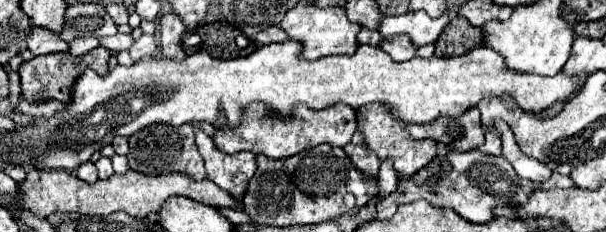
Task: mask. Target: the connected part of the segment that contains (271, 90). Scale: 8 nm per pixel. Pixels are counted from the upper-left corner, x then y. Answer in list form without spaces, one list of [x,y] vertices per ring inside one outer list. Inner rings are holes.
[[[284,41],[284,43],[270,43],[270,45],[262,45],[258,47],[252,55],[248,57],[240,57],[240,59],[214,59],[210,57],[206,51],[198,51],[194,55],[188,55],[184,61],[174,61],[174,59],[142,59],[140,63],[134,63],[130,67],[124,65],[116,65],[112,71],[108,71],[106,75],[98,75],[92,69],[86,69],[74,83],[72,93],[70,93],[70,103],[66,103],[66,109],[60,111],[58,115],[52,117],[40,117],[34,119],[30,125],[16,125],[18,135],[22,135],[22,139],[30,139],[30,143],[36,143],[40,151],[48,151],[50,143],[46,143],[46,135],[50,135],[50,127],[62,127],[62,123],[70,123],[70,131],[66,131],[66,139],[62,139],[62,143],[66,143],[66,149],[58,149],[58,157],[62,161],[66,161],[68,171],[72,171],[80,161],[88,161],[92,157],[92,153],[86,153],[84,149],[88,149],[90,145],[90,135],[88,135],[88,127],[84,127],[84,119],[94,113],[94,121],[98,115],[98,141],[94,137],[94,151],[100,151],[104,145],[110,145],[114,137],[124,135],[130,137],[154,123],[168,123],[172,127],[180,127],[184,123],[210,123],[214,127],[220,127],[218,119],[224,111],[226,115],[226,127],[236,129],[242,123],[244,117],[244,109],[252,103],[264,103],[270,111],[274,111],[276,115],[290,115],[294,111],[294,105],[304,103],[310,109],[322,109],[334,103],[346,103],[354,109],[360,109],[368,103],[388,103],[394,109],[394,115],[406,123],[432,123],[438,117],[458,117],[460,113],[464,113],[468,107],[474,107],[480,99],[484,99],[484,95],[510,95],[516,103],[520,103],[520,107],[524,111],[532,111],[532,113],[542,113],[548,107],[552,107],[556,101],[568,99],[578,87],[578,77],[568,77],[566,73],[558,73],[554,77],[538,77],[538,75],[530,75],[530,73],[522,73],[522,71],[510,71],[506,67],[506,61],[500,53],[496,53],[492,47],[474,47],[464,55],[458,57],[414,57],[406,63],[396,63],[390,59],[390,55],[386,55],[386,51],[382,51],[380,47],[372,47],[372,45],[360,45],[356,49],[356,53],[352,57],[344,57],[344,55],[334,55],[334,57],[322,57],[316,61],[306,61],[300,57],[302,53],[302,43],[300,41]]]

